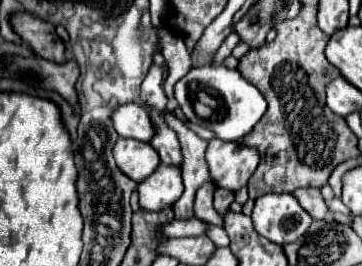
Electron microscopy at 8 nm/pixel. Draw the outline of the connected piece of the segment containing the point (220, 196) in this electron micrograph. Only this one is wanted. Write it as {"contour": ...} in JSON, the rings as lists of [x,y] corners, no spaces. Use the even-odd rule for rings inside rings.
{"contour":[[[215,189],[215,211],[223,217],[223,213],[229,211],[229,205],[233,203],[233,193],[231,191],[223,191],[223,189]]]}

